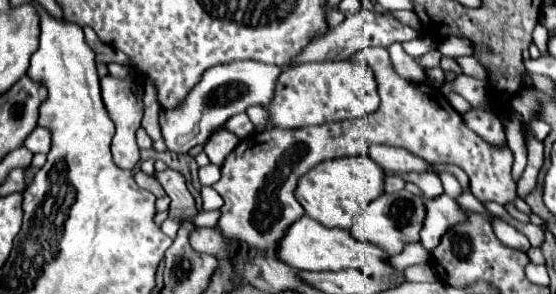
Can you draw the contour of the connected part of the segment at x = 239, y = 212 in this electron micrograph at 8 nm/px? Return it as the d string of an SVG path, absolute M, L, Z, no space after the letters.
M385 47L361 49L351 55L349 61L369 65L375 71L380 105L373 115L317 127L253 133L241 139L223 161L221 179L213 185L225 201L219 209L221 217L217 221L217 229L235 251L261 251L267 257L275 257L287 227L303 217L303 207L293 195L297 179L325 159L367 155L371 145L405 147L433 165L451 163L461 167L469 175L471 193L481 203L495 201L505 205L517 199L517 185L511 179L513 151L507 143L491 145L473 133L463 123L461 115L449 105L445 95L433 85L401 79L393 71Z

